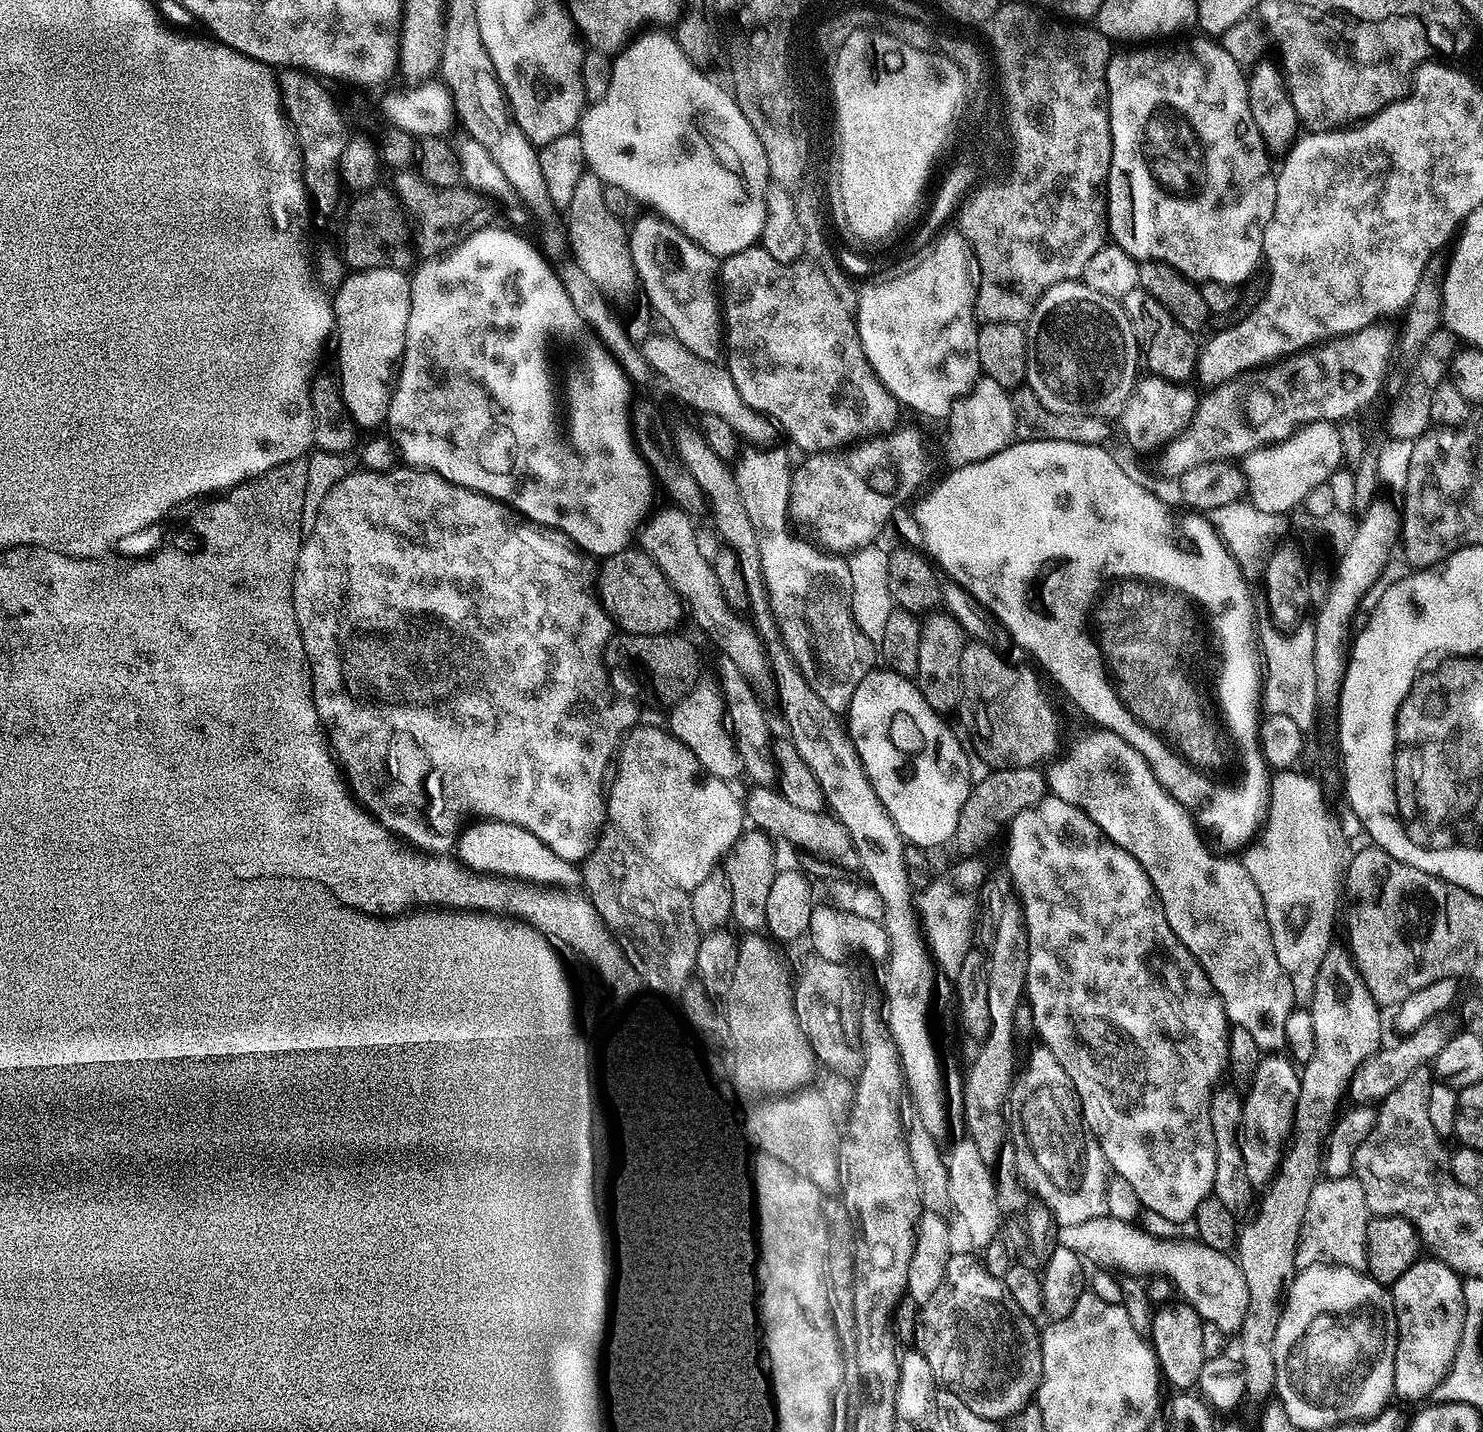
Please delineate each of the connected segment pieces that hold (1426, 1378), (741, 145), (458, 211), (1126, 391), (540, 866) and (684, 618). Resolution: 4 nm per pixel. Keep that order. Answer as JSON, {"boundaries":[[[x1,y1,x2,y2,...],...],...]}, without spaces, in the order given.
{"boundaries":[[[1405,1274,1392,1285,1388,1296,1396,1335,1388,1402,1396,1410,1413,1408,1422,1399,1427,1399,1450,1374,1454,1358,1461,1348,1464,1316,1461,1289,1444,1275,1432,1275]],[[641,31,635,38,629,40,613,59,610,90,606,90,606,98,602,98,602,102,591,105,579,117,578,135,581,138,585,161,593,165,601,178,604,179,605,185,626,192,632,198,637,198,638,196,648,202,652,202,661,215,667,216,672,220,677,227,683,229,697,244,703,245,711,256,723,258,753,247,764,235,764,227,768,218,768,198,766,193,770,187,768,158,766,150,760,141,760,136,739,108,739,103,734,96,727,93,720,82,715,79,712,81,704,73,704,70,701,70,693,63,691,57,684,52,684,47,680,45,679,40,676,39,671,31,643,32]],[[396,170,391,173,391,191,396,193,407,223,410,225,410,240,417,257,439,256,459,244,469,231,477,227,476,219,483,210,485,201,479,192,467,186,439,188,420,177,416,170]],[[1080,280,1058,282,1054,286,1050,286,1050,290,1046,290,1046,294,1042,294,1042,298,1034,306,1032,315,1028,317,1026,324,1028,333,1028,382,1031,395,1036,396,1038,402,1042,402,1042,406,1050,406,1050,410,1069,412,1071,416,1107,416,1119,413,1119,408,1128,399,1133,399,1138,370,1142,363,1142,357,1140,357,1140,352,1142,356,1142,337,1138,326,1134,326,1134,322,1130,322,1128,312,1124,309,1121,301,1110,298,1106,294,1098,294,1098,290,1090,290,1090,286,1086,286]],[[505,830,491,831,482,832,479,836,462,836,454,842,454,850,460,864,473,872,515,879,555,880,576,876,576,868,571,861,555,857,533,838]],[[639,542,600,556,600,565,596,567,596,601,613,629,630,636,679,637,693,623,690,603,678,594]]]}

